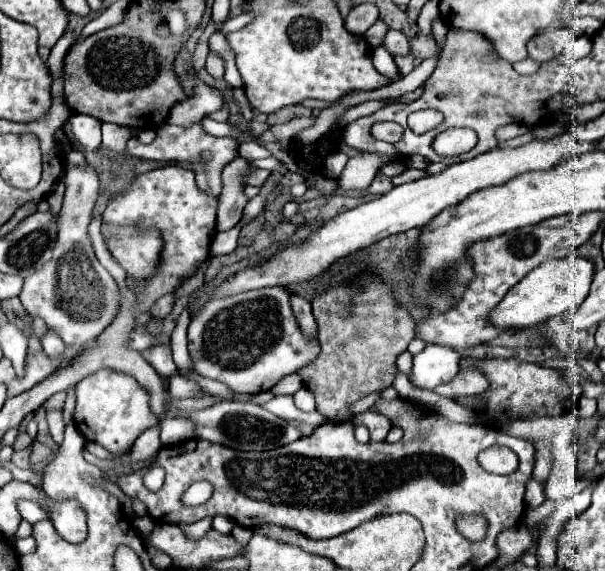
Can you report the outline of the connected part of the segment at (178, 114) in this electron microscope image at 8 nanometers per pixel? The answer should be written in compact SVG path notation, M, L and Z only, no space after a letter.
M196 77L196 83L198 85L194 91L194 97L174 105L174 109L170 111L170 117L168 117L170 123L180 125L180 127L190 127L190 125L202 121L202 117L210 115L212 111L225 105L224 95L220 91L208 87L198 77Z

